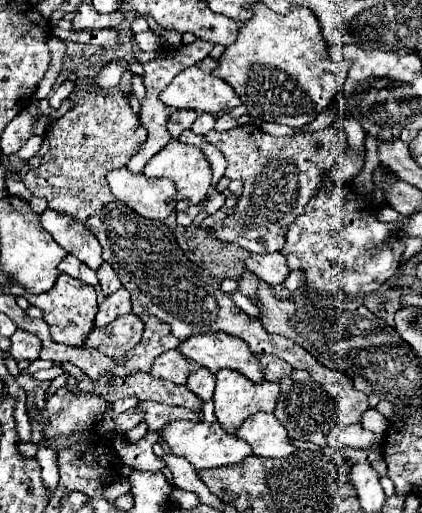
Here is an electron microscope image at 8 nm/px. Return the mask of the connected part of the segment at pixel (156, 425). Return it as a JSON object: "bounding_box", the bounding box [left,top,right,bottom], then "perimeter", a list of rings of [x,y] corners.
{"bounding_box":[139,402,203,432],"perimeter":[[[141,402],[139,408],[145,412],[145,422],[149,426],[149,432],[159,432],[165,424],[169,424],[173,420],[191,420],[191,422],[203,420],[203,412],[197,414],[197,412],[193,412],[189,408],[181,408],[181,406]]]}

